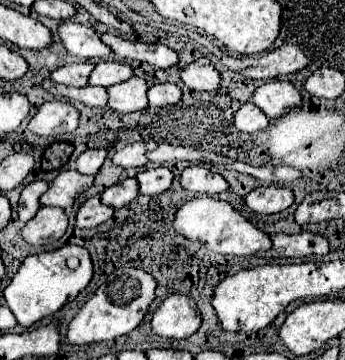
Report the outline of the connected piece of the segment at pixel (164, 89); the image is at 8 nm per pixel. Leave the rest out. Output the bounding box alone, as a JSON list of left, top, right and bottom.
[148,83,182,107]

